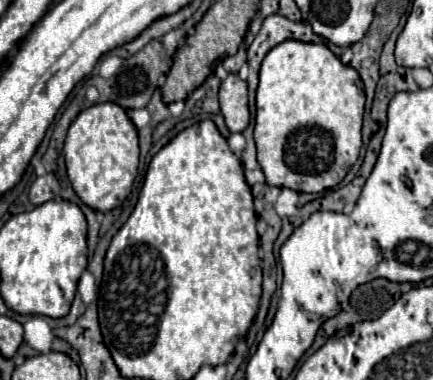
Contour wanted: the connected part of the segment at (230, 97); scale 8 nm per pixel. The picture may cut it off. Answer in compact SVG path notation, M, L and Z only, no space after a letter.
M230 73L222 81L218 97L220 97L220 111L224 115L226 127L232 133L242 133L250 121L246 83L236 73Z

